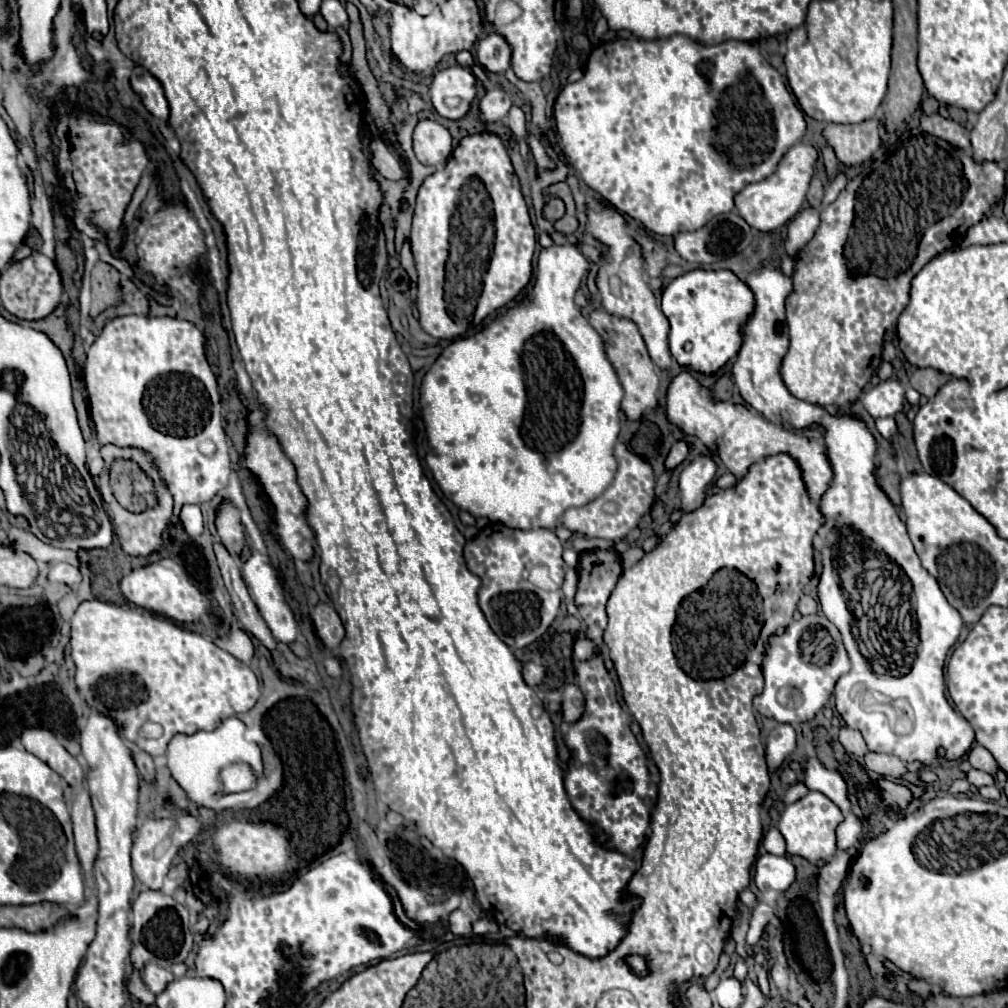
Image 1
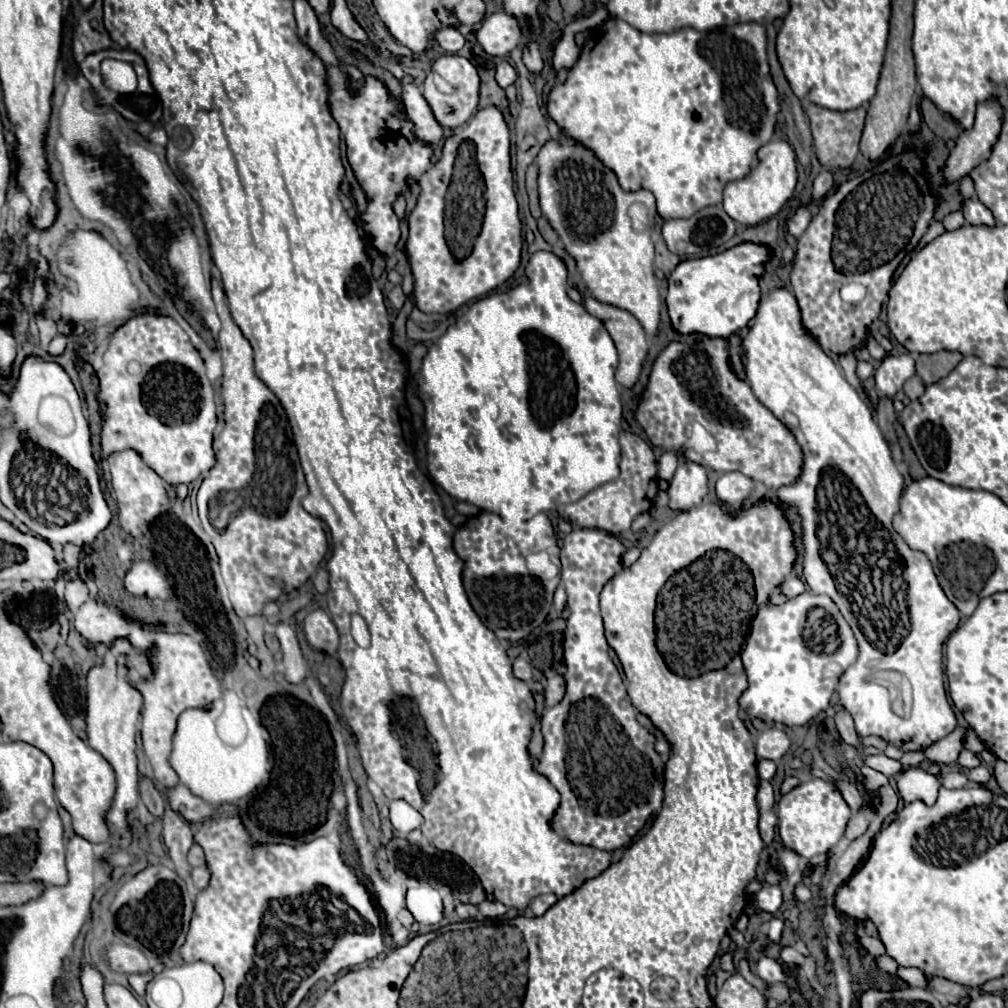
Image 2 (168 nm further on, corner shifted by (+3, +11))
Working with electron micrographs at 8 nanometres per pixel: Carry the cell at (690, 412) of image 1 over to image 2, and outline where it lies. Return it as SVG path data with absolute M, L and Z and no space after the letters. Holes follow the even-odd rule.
M689 334L689 336L679 336L679 342L671 342L657 356L653 364L647 390L643 392L639 408L637 408L637 420L645 428L651 444L667 448L667 450L671 450L673 444L677 448L677 442L689 440L695 422L703 424L717 438L717 450L703 452L703 454L689 452L689 458L697 464L713 468L715 472L731 472L731 470L743 472L745 476L761 482L767 490L777 492L781 486L795 484L795 480L801 476L803 448L799 448L799 442L795 440L795 436L791 436L791 430L755 398L749 384L741 382L731 372L727 340L723 338L707 338L703 334Z

